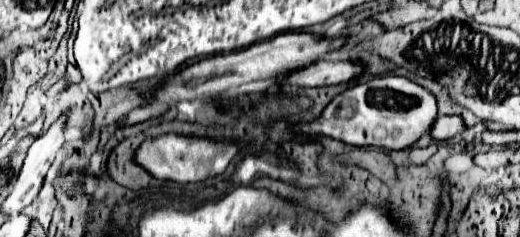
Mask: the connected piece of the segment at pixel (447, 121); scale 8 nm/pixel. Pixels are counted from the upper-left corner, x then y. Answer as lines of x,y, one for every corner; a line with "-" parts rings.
438,116
430,128
430,136
434,140
448,140
452,138
458,130
462,128
462,118
460,116

